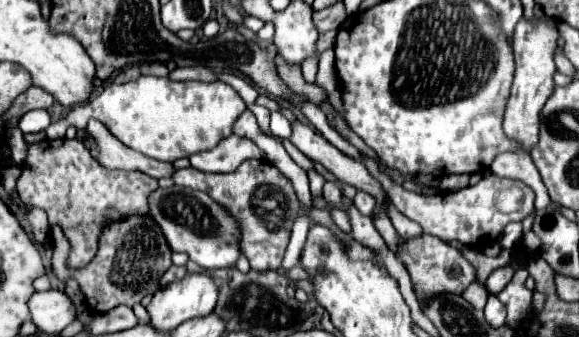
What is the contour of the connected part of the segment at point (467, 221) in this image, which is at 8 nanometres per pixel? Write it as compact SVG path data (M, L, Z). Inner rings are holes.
M486 172L484 178L476 186L468 186L468 188L462 188L462 190L456 190L456 192L440 192L440 194L434 194L434 196L422 196L422 194L416 194L416 192L408 192L400 184L394 184L394 182L386 182L384 188L386 188L386 192L388 192L388 196L390 196L390 200L392 200L392 204L396 206L398 212L402 212L410 220L418 222L426 234L438 236L444 242L458 240L462 244L478 246L480 238L486 238L486 236L492 238L492 240L498 240L508 222L522 222L534 210L534 192L532 192L532 188L528 188L520 180L506 180L504 182L502 178L498 178L492 172ZM504 184L506 186L516 184L524 190L524 204L518 212L502 214L502 212L496 210L496 206L494 206L494 188L502 188Z

